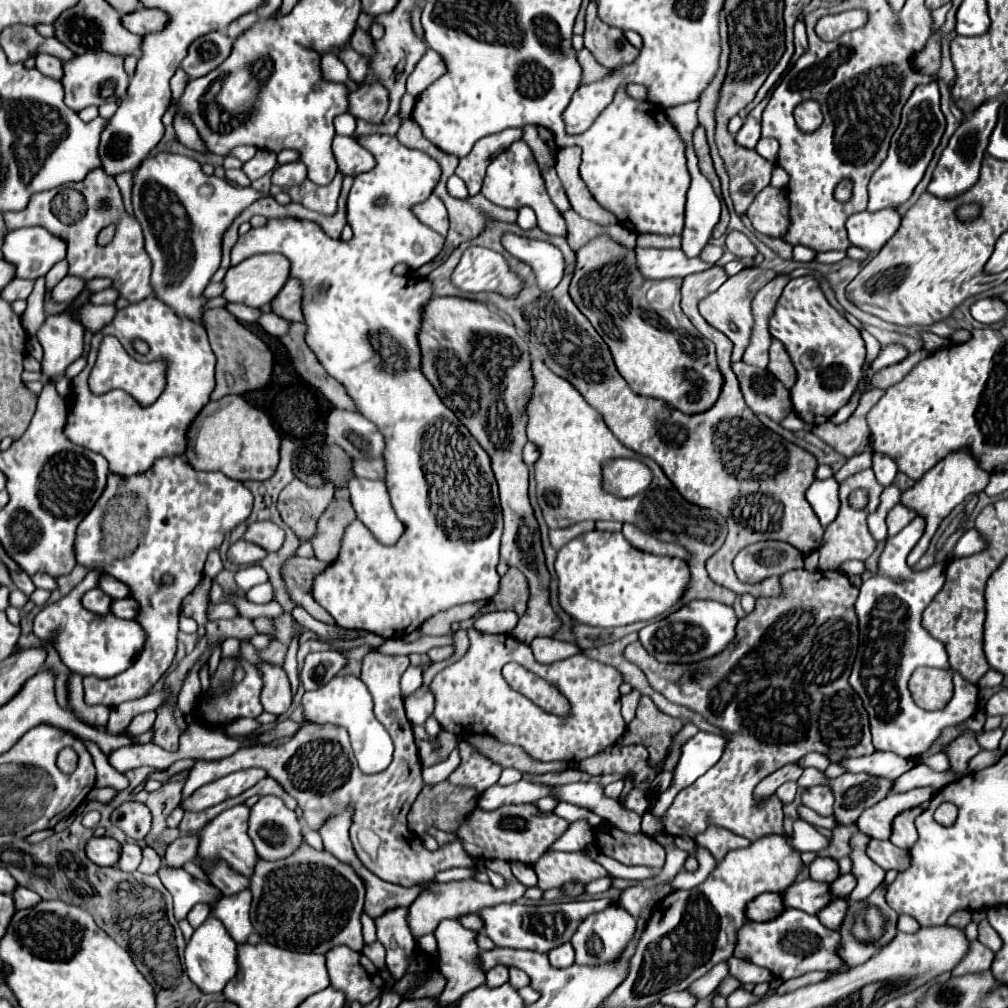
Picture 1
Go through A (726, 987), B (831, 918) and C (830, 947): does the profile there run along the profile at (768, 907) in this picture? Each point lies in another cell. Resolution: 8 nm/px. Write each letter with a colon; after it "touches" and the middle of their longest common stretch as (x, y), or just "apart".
A: apart
B: apart
C: touches (766, 921)

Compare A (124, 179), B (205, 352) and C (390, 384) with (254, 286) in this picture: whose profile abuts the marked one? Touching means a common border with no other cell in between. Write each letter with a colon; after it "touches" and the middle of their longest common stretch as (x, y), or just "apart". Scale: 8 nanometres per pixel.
A: apart
B: apart
C: touches (266, 252)

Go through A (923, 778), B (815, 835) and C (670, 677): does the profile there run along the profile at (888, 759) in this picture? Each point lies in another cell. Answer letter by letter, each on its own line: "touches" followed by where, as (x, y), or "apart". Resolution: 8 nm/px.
A: touches (907, 770)
B: apart
C: touches (856, 756)

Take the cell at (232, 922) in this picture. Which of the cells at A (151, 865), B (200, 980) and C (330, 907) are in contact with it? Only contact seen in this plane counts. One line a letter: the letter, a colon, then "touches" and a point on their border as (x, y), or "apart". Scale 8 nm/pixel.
A: apart
B: touches (225, 928)
C: touches (250, 909)

